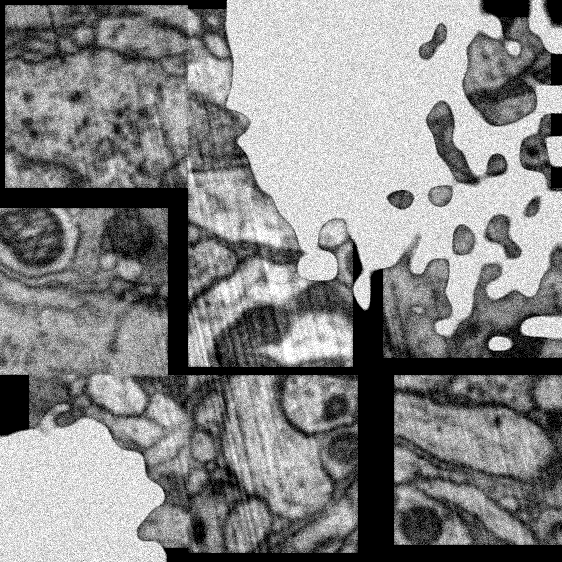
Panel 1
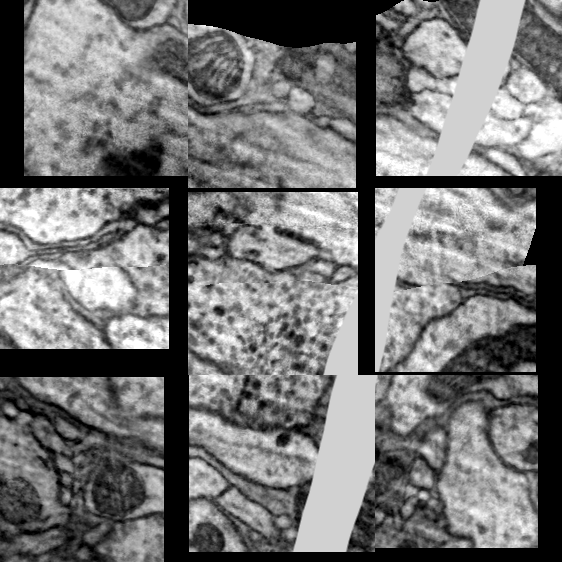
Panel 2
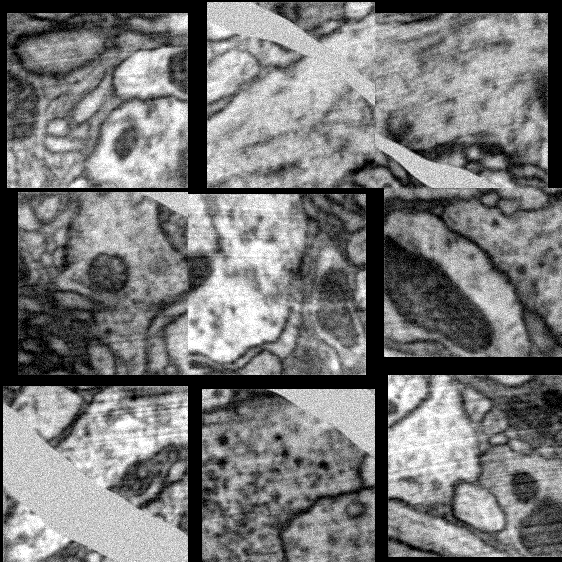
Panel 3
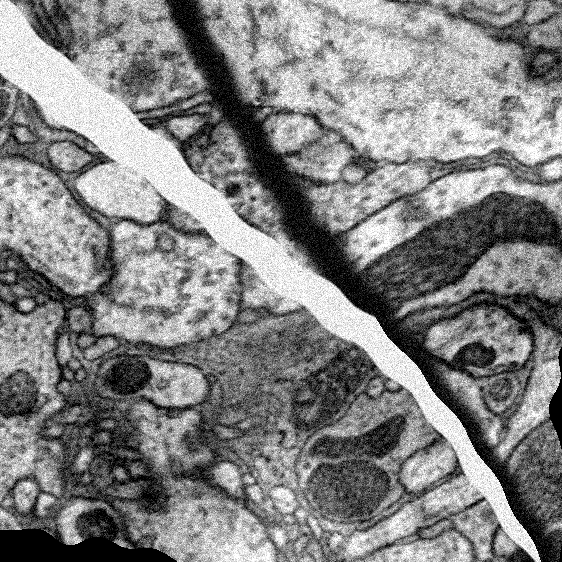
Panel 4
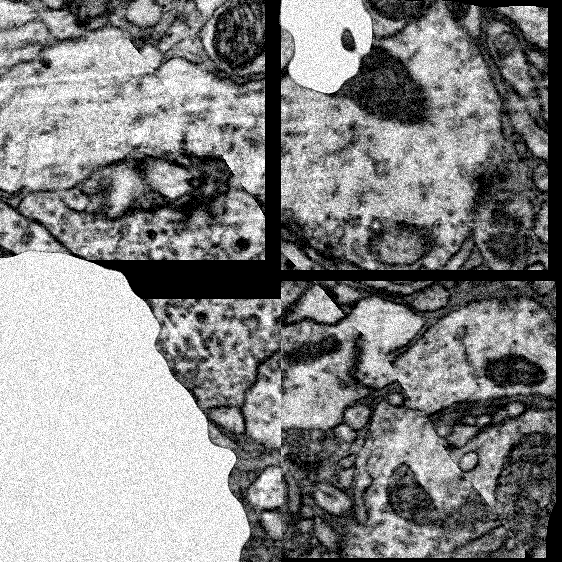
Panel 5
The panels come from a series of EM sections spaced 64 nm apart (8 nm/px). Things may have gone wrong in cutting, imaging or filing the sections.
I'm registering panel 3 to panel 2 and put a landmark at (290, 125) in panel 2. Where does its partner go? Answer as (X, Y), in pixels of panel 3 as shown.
(373, 27)

